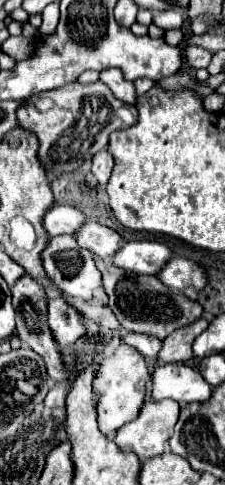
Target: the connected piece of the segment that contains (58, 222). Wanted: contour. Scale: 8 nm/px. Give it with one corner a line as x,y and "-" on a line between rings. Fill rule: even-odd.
55,205
43,219
43,225
51,237
55,235
73,235
85,225
87,217
81,209
71,205

